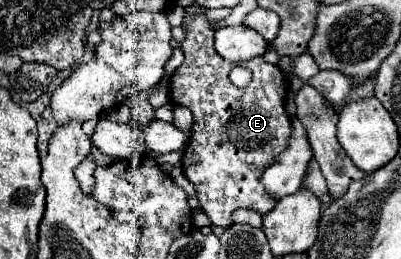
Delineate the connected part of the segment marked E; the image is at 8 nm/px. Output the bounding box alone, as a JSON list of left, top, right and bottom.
[170,16,292,228]

